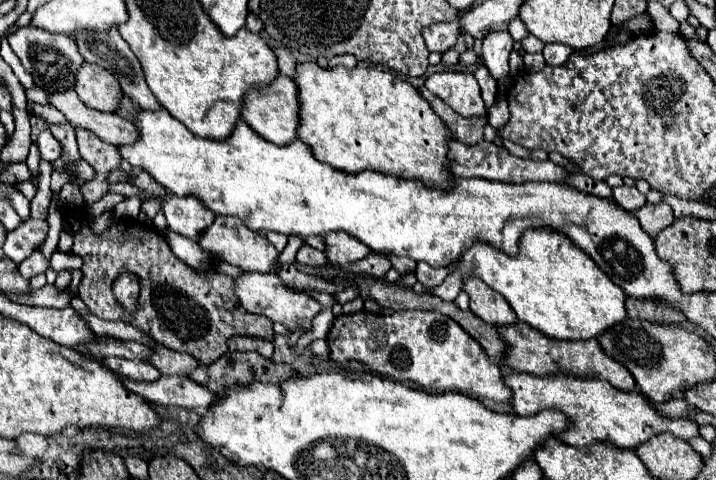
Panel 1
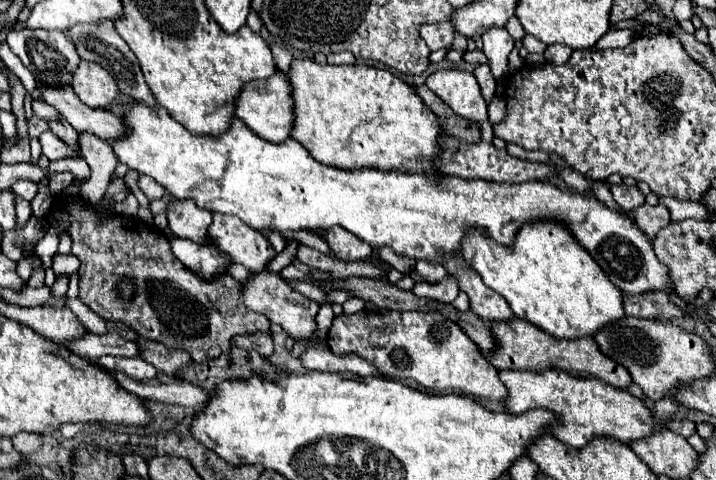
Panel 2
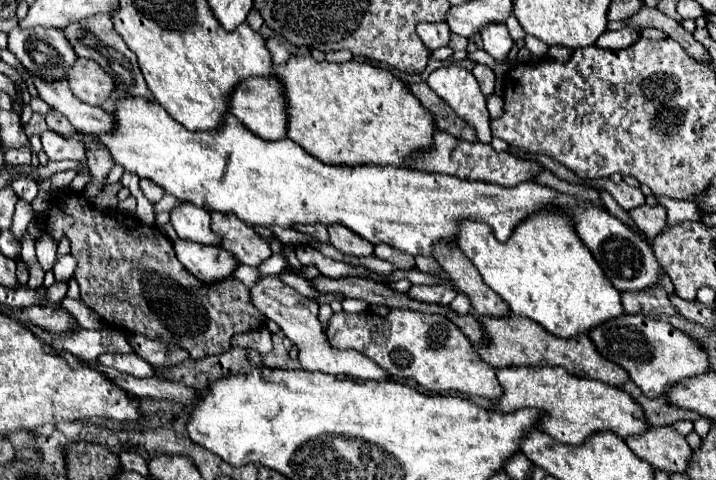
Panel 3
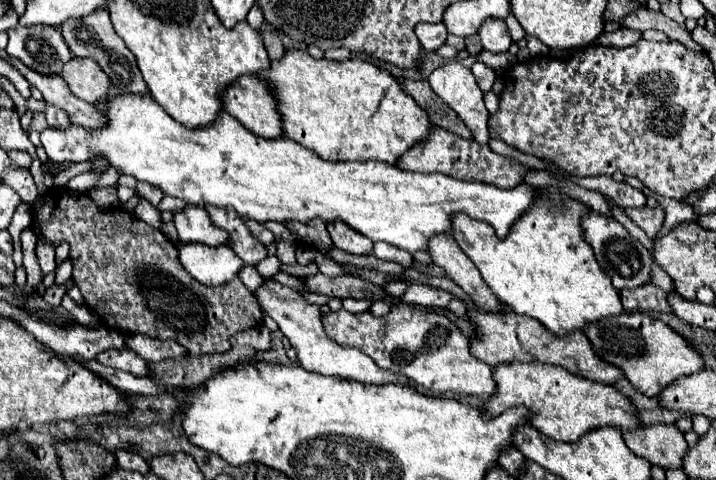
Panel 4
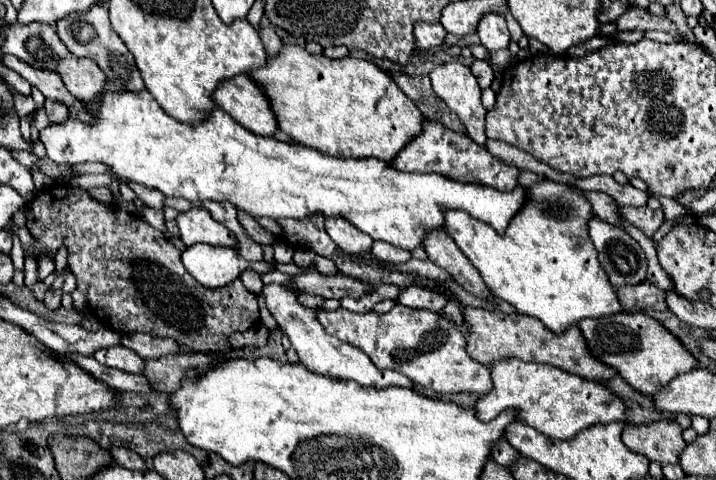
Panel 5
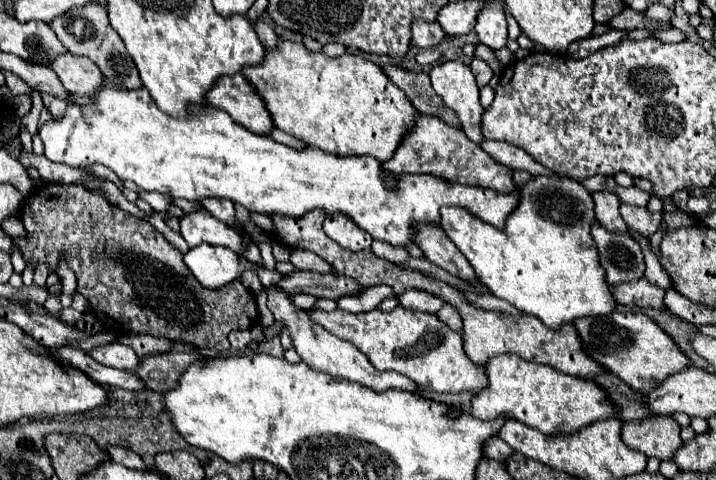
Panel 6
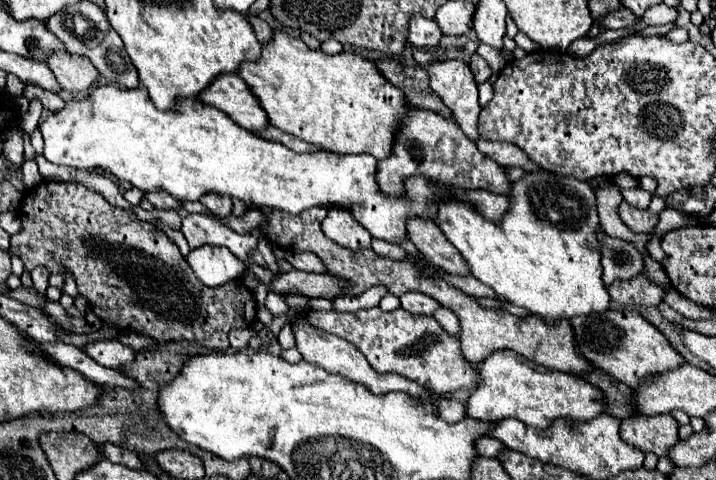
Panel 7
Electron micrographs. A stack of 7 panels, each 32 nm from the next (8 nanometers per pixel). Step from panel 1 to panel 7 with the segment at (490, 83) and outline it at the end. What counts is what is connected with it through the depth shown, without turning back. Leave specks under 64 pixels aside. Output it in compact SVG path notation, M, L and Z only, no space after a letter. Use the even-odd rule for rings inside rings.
M478 54L472 56L472 60L470 60L470 68L472 68L472 74L474 74L474 78L476 78L478 84L490 80L490 76L492 76L492 70L490 70L488 62L486 62L484 58L480 58Z

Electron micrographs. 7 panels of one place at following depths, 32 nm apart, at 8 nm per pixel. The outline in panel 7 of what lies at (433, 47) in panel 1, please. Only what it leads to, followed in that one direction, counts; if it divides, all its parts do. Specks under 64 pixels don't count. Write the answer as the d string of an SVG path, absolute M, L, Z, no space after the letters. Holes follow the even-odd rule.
M412 16L410 20L410 36L408 42L418 48L432 48L438 46L442 32L434 20L426 20L422 16Z

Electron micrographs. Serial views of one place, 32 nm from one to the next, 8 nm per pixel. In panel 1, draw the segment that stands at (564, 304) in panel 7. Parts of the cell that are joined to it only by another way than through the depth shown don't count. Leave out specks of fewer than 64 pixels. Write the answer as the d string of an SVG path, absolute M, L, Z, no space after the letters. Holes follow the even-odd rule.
M542 228L534 232L526 230L520 240L520 254L516 258L510 258L508 254L496 250L490 244L476 242L472 248L464 252L460 264L448 274L448 278L438 288L434 288L430 294L440 296L442 300L454 300L458 296L458 290L462 290L464 286L464 276L480 278L486 286L490 286L492 290L496 290L498 294L506 298L506 302L512 306L520 322L528 324L530 328L554 340L598 338L602 336L602 332L606 332L606 328L612 328L628 318L626 308L624 308L624 302L626 302L624 292L620 292L620 288L616 288L616 284L608 280L608 276L592 262L592 258L588 258L580 248L572 246L570 240L564 240L564 236L558 232L550 232Z

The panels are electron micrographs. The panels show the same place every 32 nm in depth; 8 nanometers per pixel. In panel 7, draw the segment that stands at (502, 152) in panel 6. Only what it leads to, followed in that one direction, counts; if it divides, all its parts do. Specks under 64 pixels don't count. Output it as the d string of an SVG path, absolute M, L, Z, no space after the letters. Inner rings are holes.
M478 140L476 142L478 150L482 150L482 154L486 154L488 158L496 160L500 166L518 166L526 172L532 172L532 170L542 170L538 164L534 164L528 154L524 150L520 150L518 146L514 144L508 144L508 142L492 142L492 140Z

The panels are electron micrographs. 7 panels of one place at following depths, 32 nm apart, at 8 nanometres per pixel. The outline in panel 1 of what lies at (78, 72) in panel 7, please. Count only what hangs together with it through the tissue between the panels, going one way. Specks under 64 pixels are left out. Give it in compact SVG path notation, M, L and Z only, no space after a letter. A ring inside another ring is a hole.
M84 64L76 74L76 94L88 108L100 112L116 112L124 98L120 82L96 64Z

